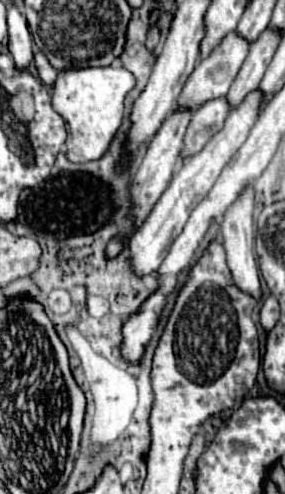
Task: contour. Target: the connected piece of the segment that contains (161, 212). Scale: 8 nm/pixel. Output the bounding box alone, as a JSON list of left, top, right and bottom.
[131,90,265,276]

